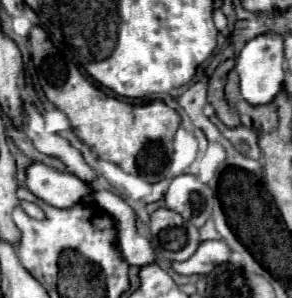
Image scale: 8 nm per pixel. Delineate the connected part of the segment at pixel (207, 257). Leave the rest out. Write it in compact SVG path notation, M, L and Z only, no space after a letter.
M207 240L199 244L199 248L189 260L171 262L171 268L183 276L209 274L217 264L223 264L227 260L229 260L229 246L223 240Z

